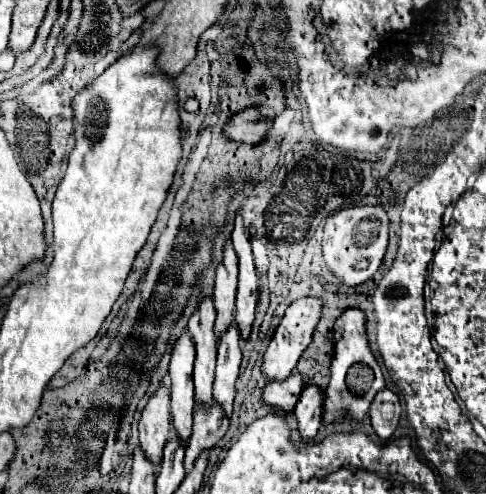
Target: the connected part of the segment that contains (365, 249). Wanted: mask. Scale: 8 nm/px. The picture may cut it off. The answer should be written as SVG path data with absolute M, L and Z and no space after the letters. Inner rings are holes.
M355 206L335 212L327 218L323 230L323 260L327 268L347 288L359 286L373 278L381 266L389 234L389 218L381 206Z

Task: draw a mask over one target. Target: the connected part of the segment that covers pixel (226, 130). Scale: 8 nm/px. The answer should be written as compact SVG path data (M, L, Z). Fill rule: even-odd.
M245 108L237 114L231 114L227 124L223 126L223 136L235 142L251 142L257 144L267 134L265 116L257 108Z

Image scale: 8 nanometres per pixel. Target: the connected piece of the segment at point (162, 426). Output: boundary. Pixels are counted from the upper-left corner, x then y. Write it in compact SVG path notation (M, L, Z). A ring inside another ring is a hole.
M159 384L157 392L149 398L147 406L141 412L139 420L139 438L141 448L149 456L149 460L161 462L163 446L167 438L171 438L171 410L169 410L169 390Z

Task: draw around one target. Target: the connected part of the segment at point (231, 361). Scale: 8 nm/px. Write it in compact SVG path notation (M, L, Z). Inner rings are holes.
M233 322L227 332L219 338L219 352L217 352L217 372L213 382L213 396L215 402L223 406L227 416L231 414L233 398L235 398L235 380L239 376L241 364L241 332Z

